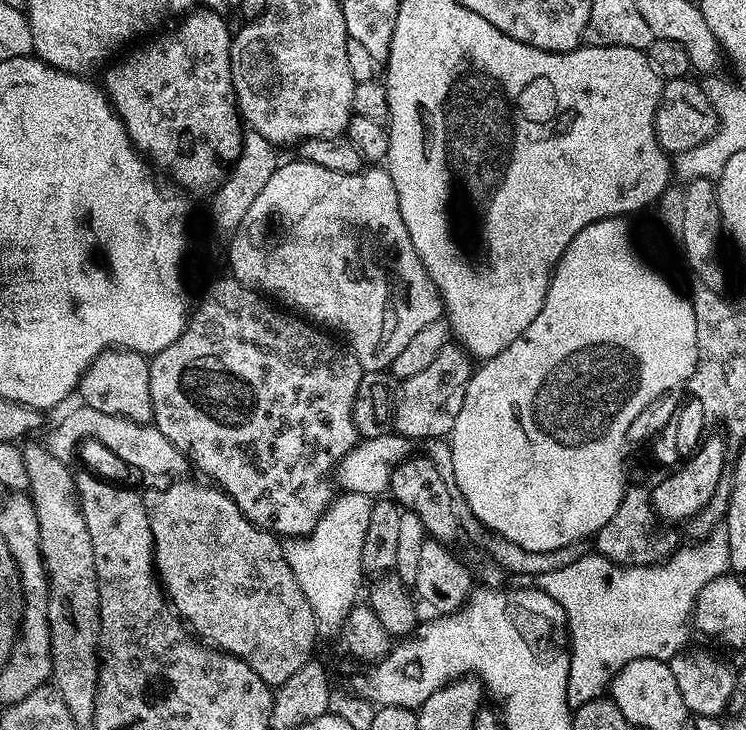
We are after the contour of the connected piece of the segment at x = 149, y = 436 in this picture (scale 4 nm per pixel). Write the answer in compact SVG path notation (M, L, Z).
M77 406L73 412L68 412L60 420L60 425L46 437L48 449L56 458L65 462L71 461L76 447L83 440L97 440L104 448L109 448L118 459L148 476L168 476L164 478L180 478L190 468L190 461L166 434L162 434L152 424L139 424L130 418L122 418L114 414L102 414L102 410L94 410Z

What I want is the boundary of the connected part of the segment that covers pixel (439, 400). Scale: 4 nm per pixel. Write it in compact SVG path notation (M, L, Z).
M450 342L442 346L438 358L414 374L414 378L399 385L396 398L394 428L409 442L438 440L451 433L454 422L458 422L458 413L462 411L462 398L466 398L466 386L474 371L473 357L469 356L459 343Z

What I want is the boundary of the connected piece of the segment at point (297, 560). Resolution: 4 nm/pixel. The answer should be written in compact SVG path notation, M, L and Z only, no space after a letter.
M341 491L309 536L292 538L284 544L286 562L290 562L290 570L294 570L294 578L298 578L298 586L302 586L302 594L306 594L317 621L343 622L350 609L357 607L356 595L360 583L366 580L362 542L366 538L366 526L370 526L373 503L373 497L366 494Z

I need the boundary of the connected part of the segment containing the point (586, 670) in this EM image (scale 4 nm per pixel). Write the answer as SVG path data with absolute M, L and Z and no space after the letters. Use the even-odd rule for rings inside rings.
M717 526L705 540L692 544L689 548L680 548L665 564L649 562L647 564L615 564L613 560L599 554L582 554L570 566L562 570L552 570L550 574L535 577L535 587L550 594L554 602L562 606L568 620L568 638L572 661L568 675L568 705L573 710L581 708L586 702L599 700L605 695L613 678L627 664L642 658L669 661L673 656L685 651L690 633L689 621L692 619L692 607L696 605L698 594L708 582L725 575L729 571L730 542L727 531Z

